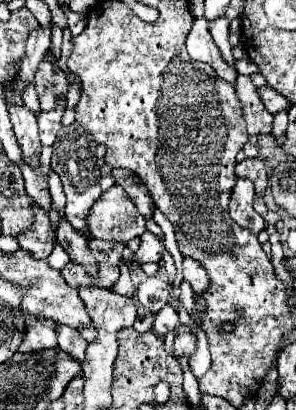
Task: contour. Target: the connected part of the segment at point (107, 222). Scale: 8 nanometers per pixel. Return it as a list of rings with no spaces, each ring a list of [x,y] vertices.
[[[113,185],[95,201],[87,223],[95,239],[127,243],[145,233],[145,219],[121,185]]]

